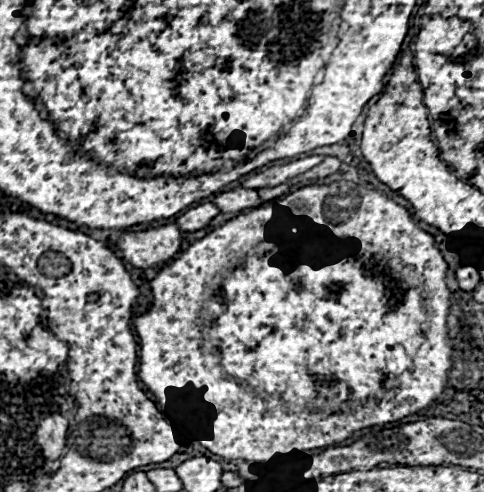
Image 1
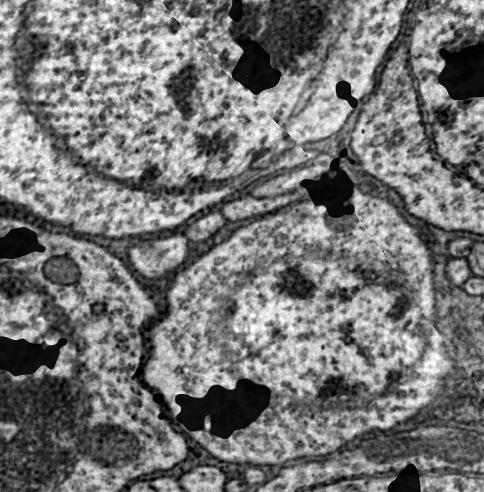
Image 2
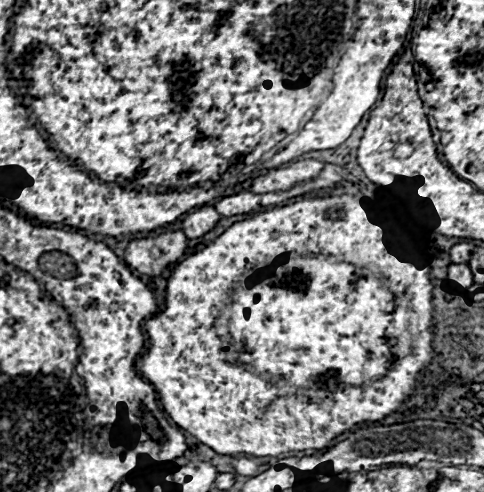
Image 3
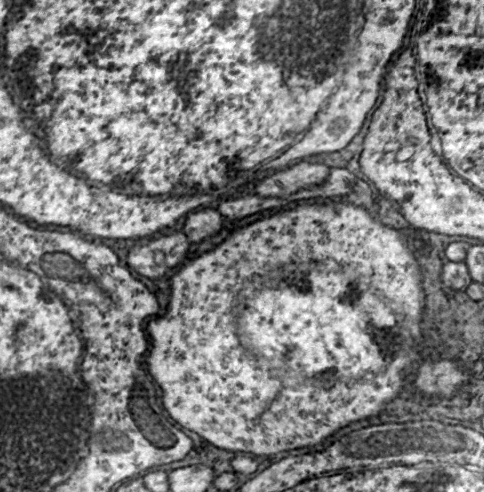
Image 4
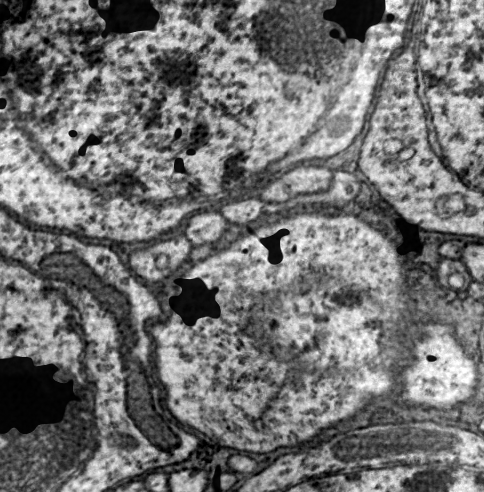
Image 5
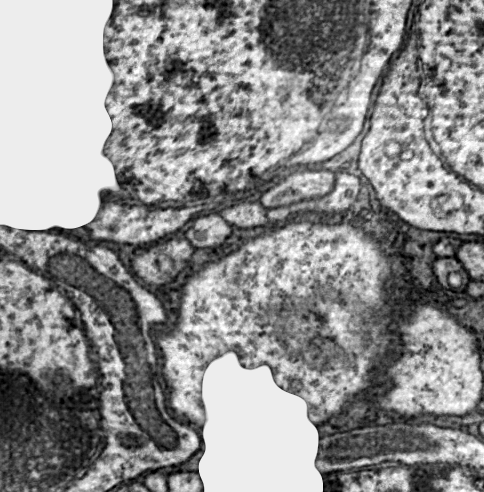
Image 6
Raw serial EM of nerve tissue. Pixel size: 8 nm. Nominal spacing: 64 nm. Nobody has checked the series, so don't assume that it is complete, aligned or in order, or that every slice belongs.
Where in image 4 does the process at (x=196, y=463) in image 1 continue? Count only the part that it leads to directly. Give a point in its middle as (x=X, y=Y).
(x=191, y=482)

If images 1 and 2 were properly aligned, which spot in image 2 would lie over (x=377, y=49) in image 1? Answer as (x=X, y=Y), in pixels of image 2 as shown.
(x=371, y=42)

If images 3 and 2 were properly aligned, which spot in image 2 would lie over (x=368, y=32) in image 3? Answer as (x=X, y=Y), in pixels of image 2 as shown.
(x=362, y=25)

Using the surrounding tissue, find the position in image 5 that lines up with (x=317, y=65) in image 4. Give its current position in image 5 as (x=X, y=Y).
(x=317, y=65)

